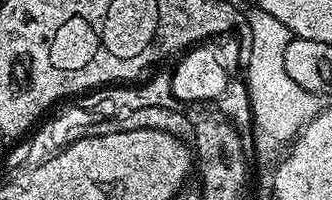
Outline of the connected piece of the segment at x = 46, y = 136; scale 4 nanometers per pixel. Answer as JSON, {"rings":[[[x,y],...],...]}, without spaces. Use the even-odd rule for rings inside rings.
{"rings":[[[168,65],[161,66],[162,68],[154,77],[150,78],[147,83],[140,85],[141,83],[136,83],[133,85],[111,85],[105,86],[98,89],[91,97],[93,97],[88,106],[86,105],[72,105],[76,103],[70,103],[70,105],[62,110],[60,110],[54,118],[52,118],[48,123],[43,122],[39,129],[40,131],[33,137],[32,141],[28,145],[26,151],[26,165],[29,168],[36,168],[44,162],[48,162],[54,157],[54,155],[60,153],[60,150],[65,146],[72,143],[75,140],[76,134],[80,133],[84,128],[89,125],[94,125],[104,119],[112,117],[120,117],[124,114],[128,114],[132,111],[137,111],[145,107],[162,107],[164,109],[179,110],[182,103],[177,99],[172,91],[172,70],[173,68]]]}

